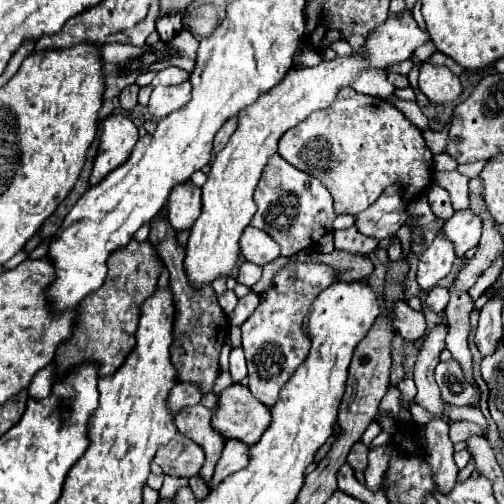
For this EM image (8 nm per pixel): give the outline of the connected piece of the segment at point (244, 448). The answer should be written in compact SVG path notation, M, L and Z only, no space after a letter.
M230 439L224 443L224 451L222 451L222 457L218 459L216 463L216 471L208 483L208 489L214 489L218 487L218 483L222 479L226 479L228 475L244 469L248 465L248 445L242 445L240 441L236 439Z

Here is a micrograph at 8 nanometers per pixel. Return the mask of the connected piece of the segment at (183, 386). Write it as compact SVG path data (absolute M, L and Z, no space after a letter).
M178 383L172 391L170 391L170 407L176 413L182 407L188 405L196 405L202 399L202 391L198 391L198 387L194 387L194 383Z

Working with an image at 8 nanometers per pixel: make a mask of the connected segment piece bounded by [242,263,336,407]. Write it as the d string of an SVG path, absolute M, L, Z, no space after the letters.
M288 263L284 265L272 279L272 285L260 293L260 305L250 319L242 325L242 349L248 361L248 389L250 393L264 403L266 407L272 407L278 401L278 393L284 387L286 379L294 375L298 365L304 363L308 351L310 351L310 339L302 331L304 317L314 301L314 295L318 295L322 289L326 289L330 283L334 283L336 275L330 265L324 263Z

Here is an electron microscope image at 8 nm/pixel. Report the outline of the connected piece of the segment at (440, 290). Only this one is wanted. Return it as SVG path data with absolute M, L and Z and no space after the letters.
M436 285L436 287L430 291L430 295L428 295L428 305L430 305L430 309L436 311L436 313L442 313L444 307L446 307L446 303L448 303L448 289Z

